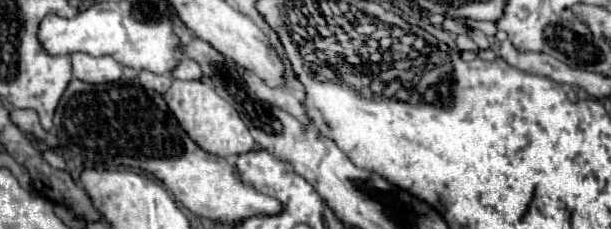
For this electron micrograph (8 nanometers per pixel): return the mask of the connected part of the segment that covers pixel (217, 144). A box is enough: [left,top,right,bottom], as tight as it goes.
[163,79,255,157]

